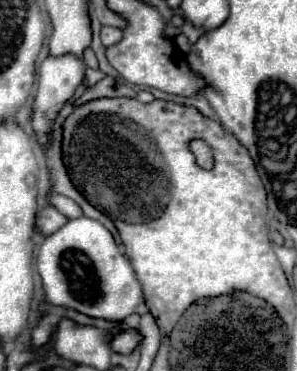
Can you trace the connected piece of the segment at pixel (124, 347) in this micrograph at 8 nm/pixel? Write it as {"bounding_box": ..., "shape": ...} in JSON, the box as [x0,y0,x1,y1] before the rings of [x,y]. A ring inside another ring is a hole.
{"bounding_box":[111,329,139,353],"shape":[[[131,329],[131,331],[121,331],[121,333],[117,333],[113,339],[111,339],[111,347],[113,347],[113,351],[117,351],[117,353],[131,353],[133,351],[133,347],[137,347],[137,343],[139,343],[139,333],[135,331],[135,329]]]}

